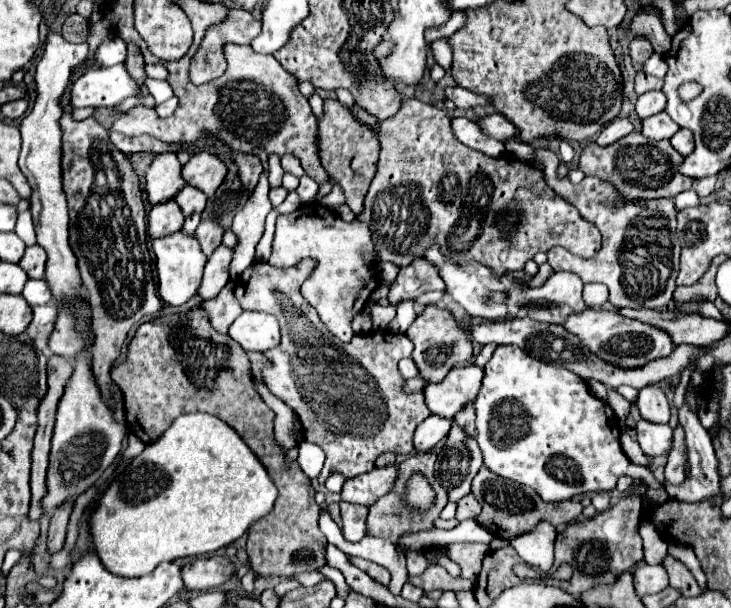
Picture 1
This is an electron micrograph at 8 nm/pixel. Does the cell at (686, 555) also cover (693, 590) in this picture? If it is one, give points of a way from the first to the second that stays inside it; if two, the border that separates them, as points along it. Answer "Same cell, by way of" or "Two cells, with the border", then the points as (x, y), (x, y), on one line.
Two cells, with the border (668, 554), (671, 554), (688, 567), (688, 570), (694, 575), (698, 586), (703, 591)

